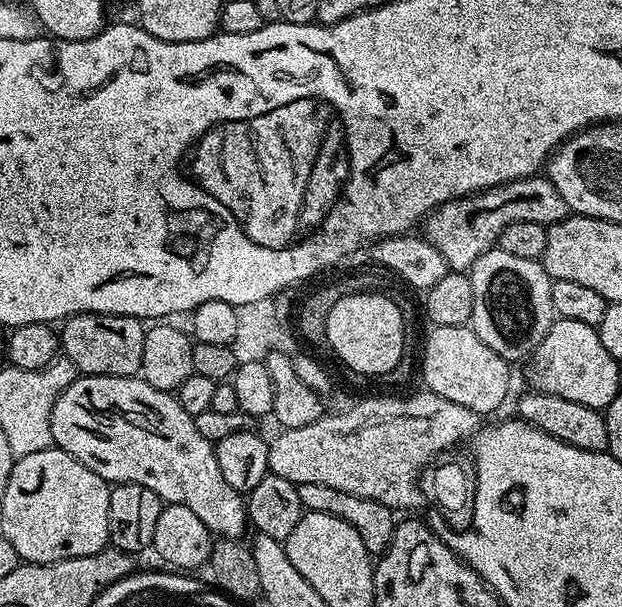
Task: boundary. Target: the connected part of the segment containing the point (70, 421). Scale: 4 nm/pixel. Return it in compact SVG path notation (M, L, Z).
M78 376L58 396L50 416L50 432L53 443L59 449L86 464L86 468L98 472L98 476L105 478L109 484L146 484L150 492L158 492L161 502L190 508L190 512L194 512L194 516L198 516L198 520L202 520L213 535L239 540L245 537L244 529L247 531L250 526L245 499L237 490L230 488L230 484L226 484L218 469L215 445L198 432L194 415L178 404L175 393L154 388L139 376Z

